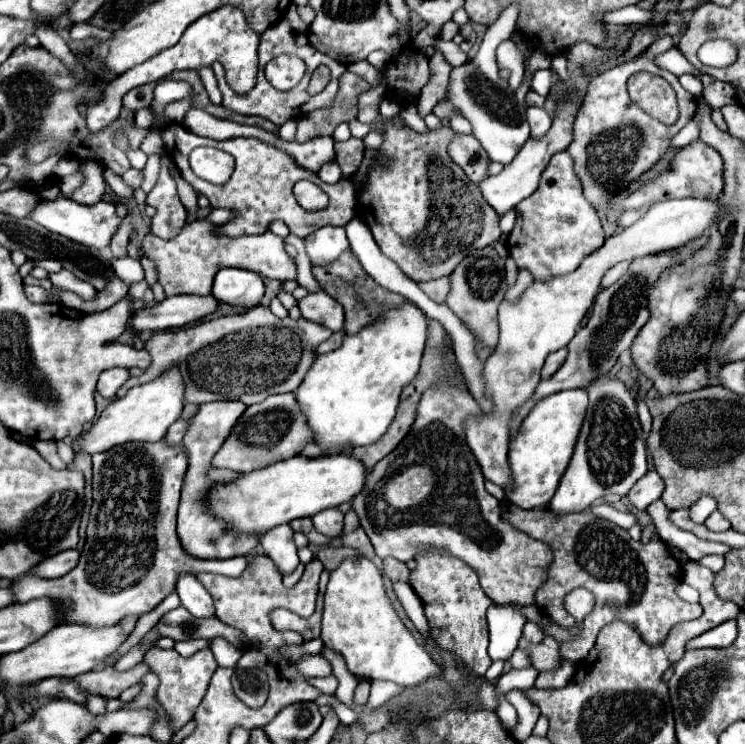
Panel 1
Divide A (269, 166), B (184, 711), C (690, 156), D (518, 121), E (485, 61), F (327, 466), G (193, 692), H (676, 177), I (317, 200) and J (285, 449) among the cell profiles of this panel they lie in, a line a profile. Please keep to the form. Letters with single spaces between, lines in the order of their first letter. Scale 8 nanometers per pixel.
A
B G
C H
D E
F
I
J

